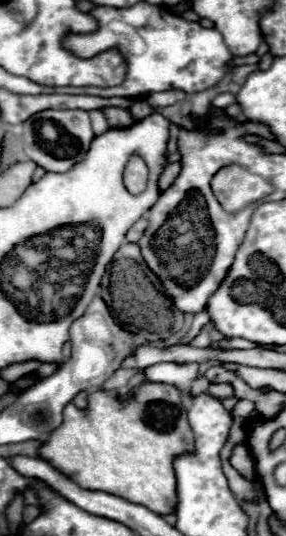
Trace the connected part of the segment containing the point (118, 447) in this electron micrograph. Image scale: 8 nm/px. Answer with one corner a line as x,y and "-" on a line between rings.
144,381
126,399
98,389
88,395
86,409
78,409
74,403
68,403
64,409
64,423
38,447
38,453
82,489
106,491
144,505
154,513
168,515
174,513
176,507
176,475
172,473
172,457
176,457
176,453
184,453
184,449
192,449
192,429
188,429
180,391
174,385

